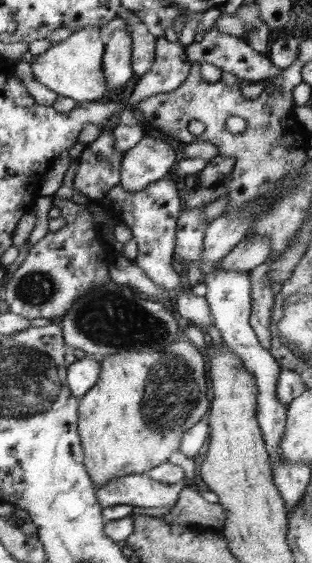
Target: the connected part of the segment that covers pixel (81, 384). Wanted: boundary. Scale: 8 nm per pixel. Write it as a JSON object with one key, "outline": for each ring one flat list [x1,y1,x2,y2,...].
{"outline":[[85,356,82,359,77,359,67,367,66,383,70,391,77,398,81,398,96,385,100,372,101,361]]}

